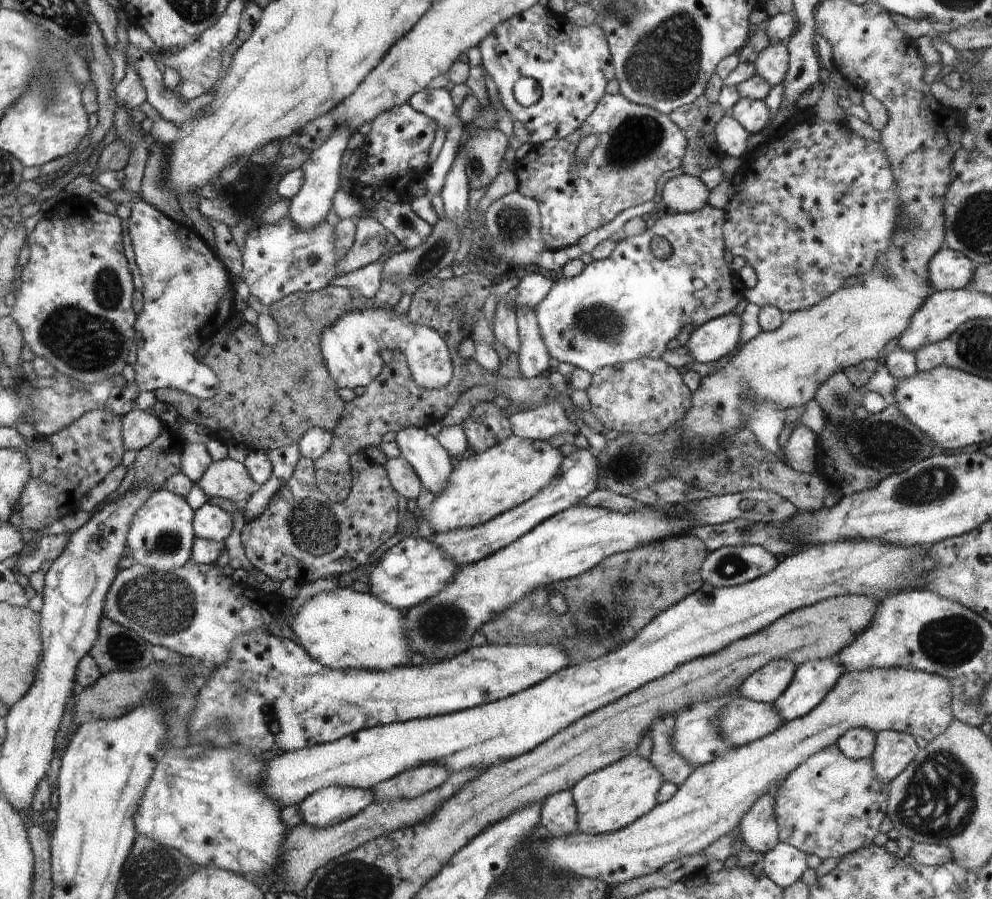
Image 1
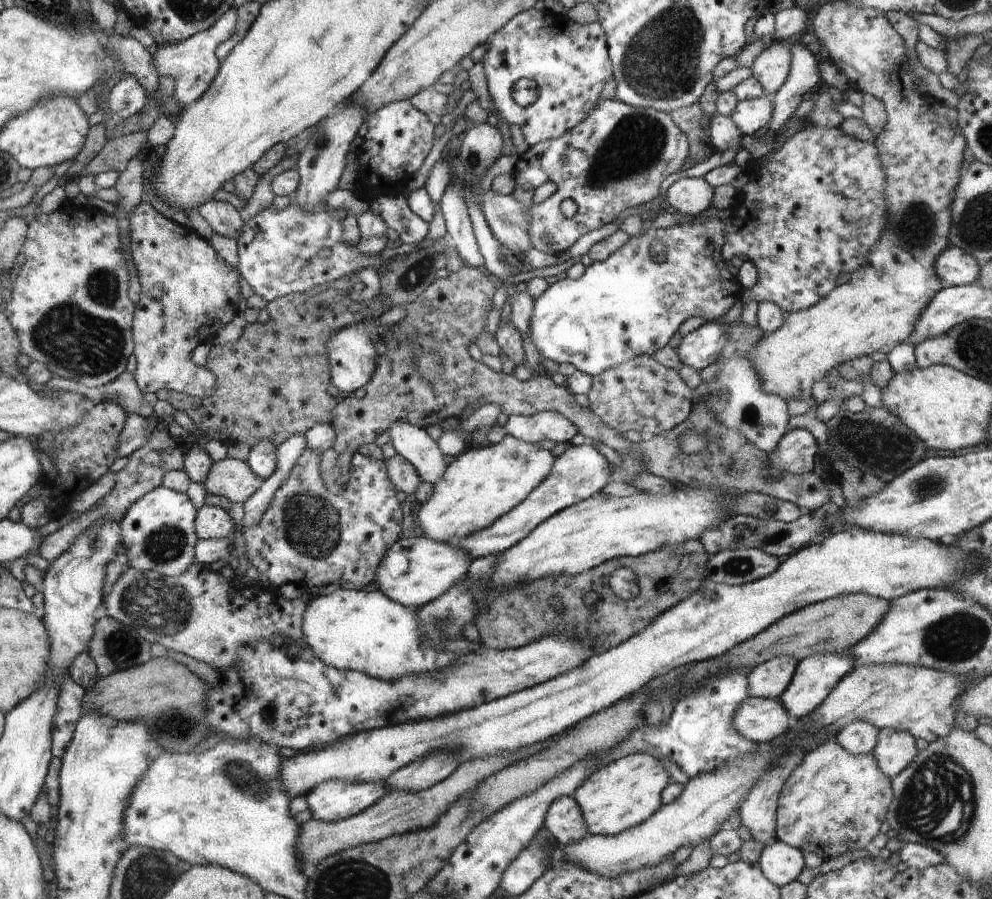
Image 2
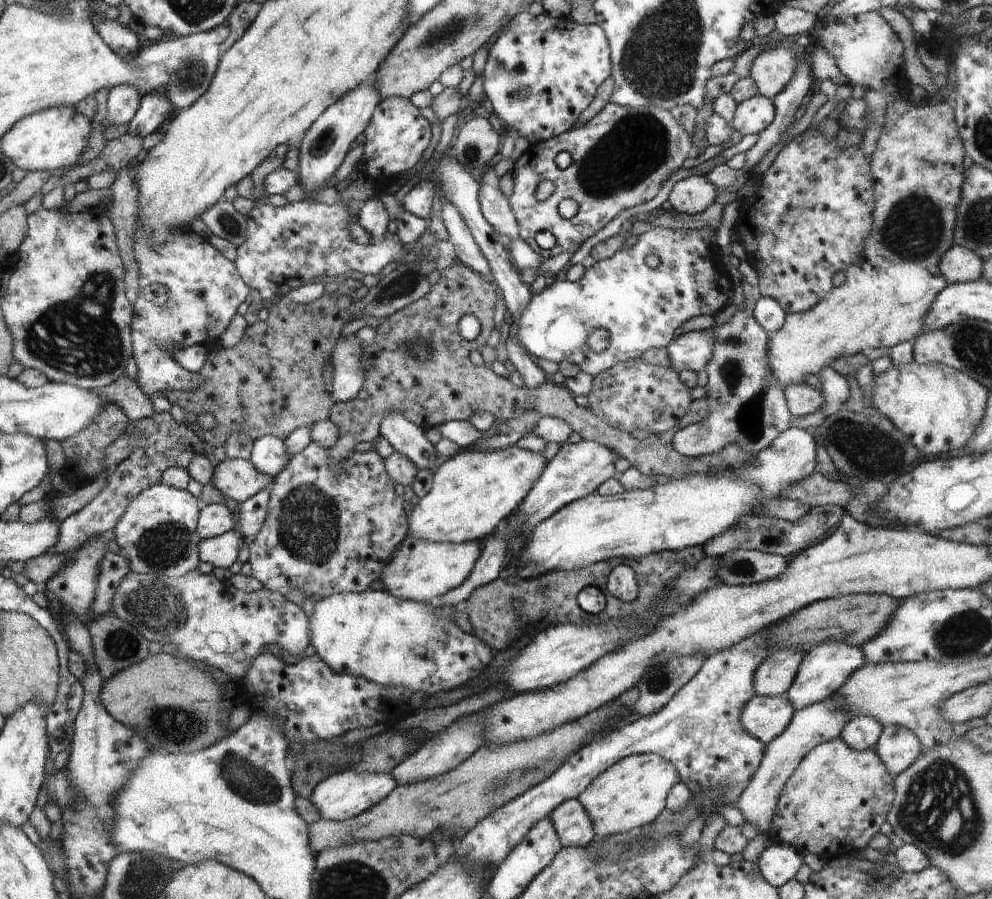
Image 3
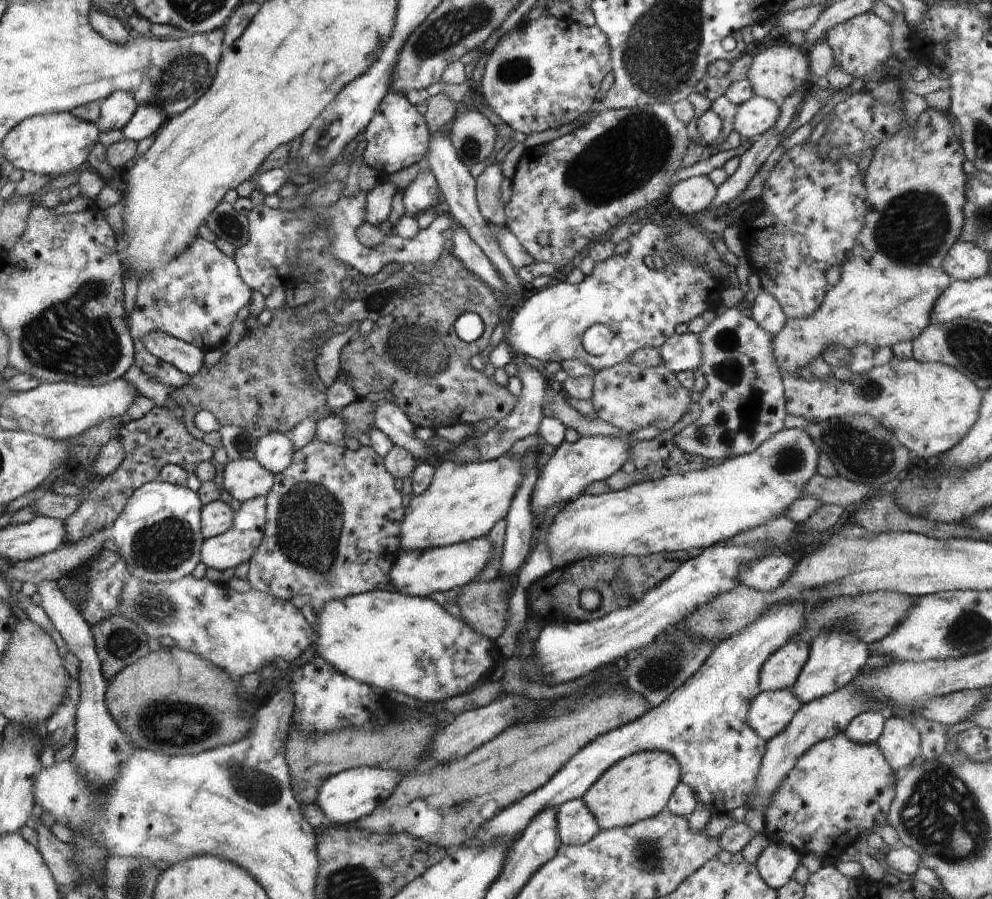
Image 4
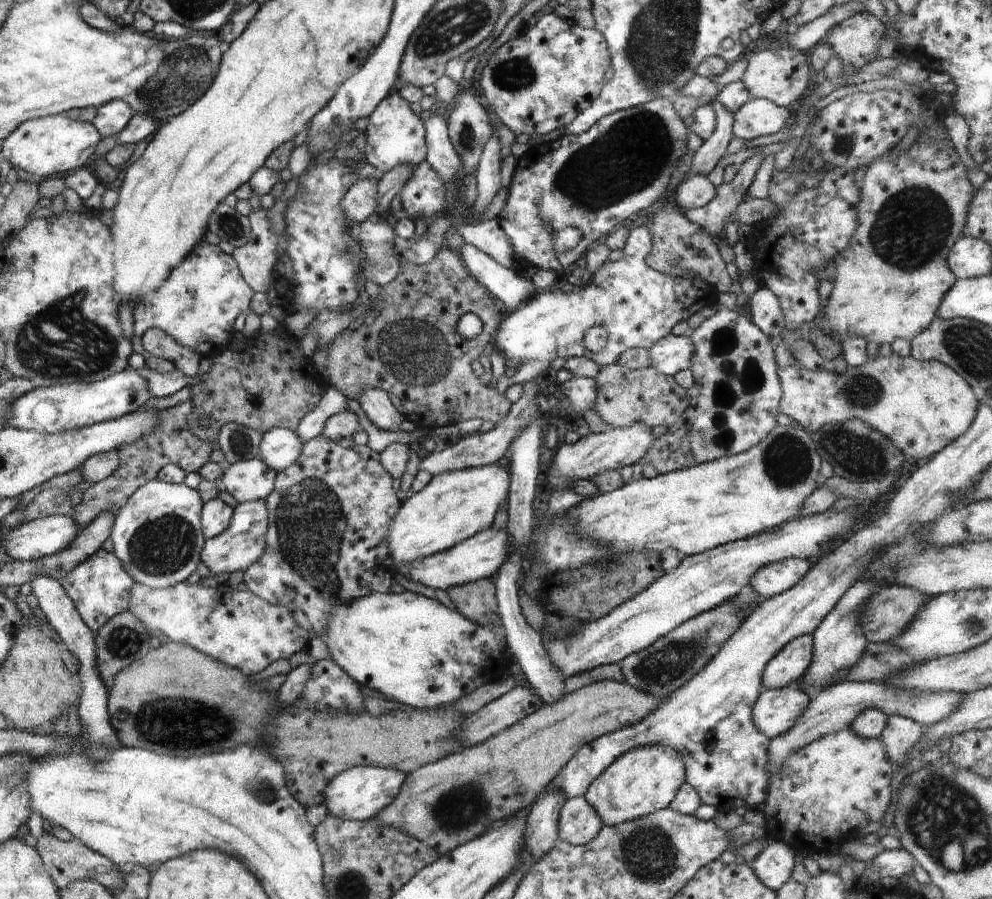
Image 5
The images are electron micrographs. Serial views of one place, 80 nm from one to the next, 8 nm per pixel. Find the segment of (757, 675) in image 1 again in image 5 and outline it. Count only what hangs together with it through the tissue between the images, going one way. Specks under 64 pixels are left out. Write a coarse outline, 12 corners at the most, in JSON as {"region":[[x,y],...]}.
{"region":[[813,636],[793,638],[766,665],[766,689],[793,686],[813,655]]}

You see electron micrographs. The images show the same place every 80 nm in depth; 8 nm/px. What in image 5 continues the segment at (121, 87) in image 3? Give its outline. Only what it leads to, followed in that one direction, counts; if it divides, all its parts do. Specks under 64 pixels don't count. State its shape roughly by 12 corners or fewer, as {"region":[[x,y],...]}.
{"region":[[125,100],[97,108],[91,121],[100,134],[114,136],[135,112]]}

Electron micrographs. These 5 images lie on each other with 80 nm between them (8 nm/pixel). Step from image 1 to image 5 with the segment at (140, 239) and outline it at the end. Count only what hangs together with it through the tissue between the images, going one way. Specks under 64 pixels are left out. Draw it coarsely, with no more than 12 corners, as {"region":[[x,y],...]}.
{"region":[[199,242],[135,303],[132,342],[163,330],[201,357],[232,344],[253,288],[235,258]]}

